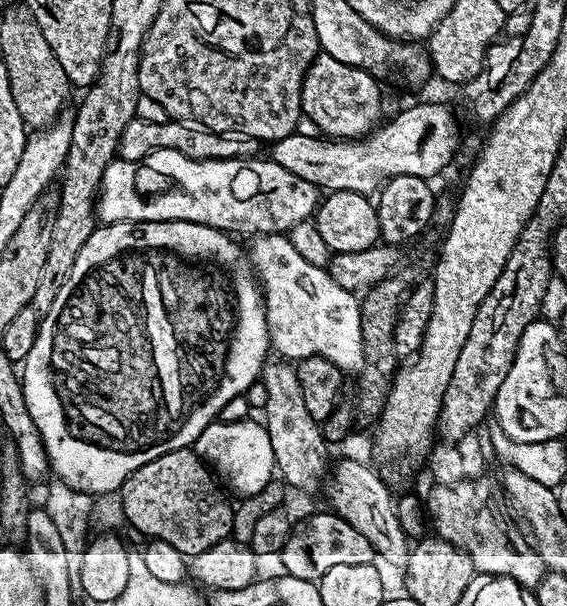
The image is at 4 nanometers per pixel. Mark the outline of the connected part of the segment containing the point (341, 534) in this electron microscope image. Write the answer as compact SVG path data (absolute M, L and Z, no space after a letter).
M333 512L310 514L303 522L295 521L280 555L281 569L285 573L309 582L317 582L324 572L339 564L371 564L375 558L372 544L368 544L368 536L352 528L348 520Z

